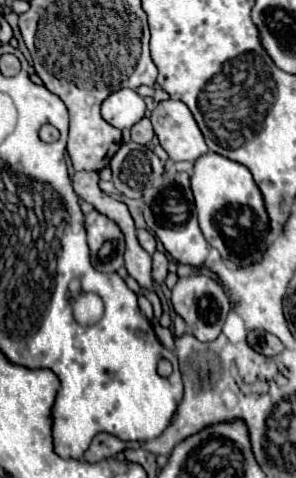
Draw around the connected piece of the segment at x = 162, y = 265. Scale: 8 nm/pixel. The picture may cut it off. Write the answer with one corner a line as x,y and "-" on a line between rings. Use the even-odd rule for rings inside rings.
156,251
154,253
154,267
152,267
152,277
156,283
164,283
166,279
166,273
168,273
168,259
162,251

